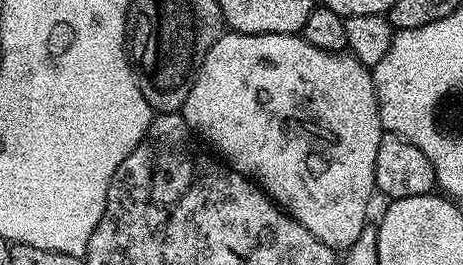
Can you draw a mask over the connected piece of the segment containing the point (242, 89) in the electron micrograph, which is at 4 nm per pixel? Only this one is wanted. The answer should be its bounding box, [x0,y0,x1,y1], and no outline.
[181,32,385,248]

